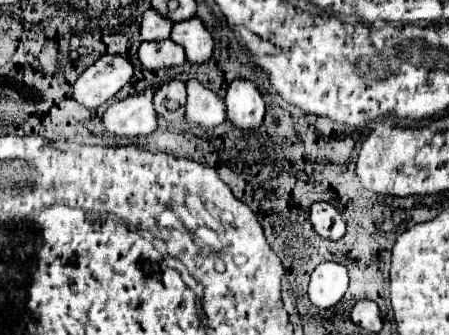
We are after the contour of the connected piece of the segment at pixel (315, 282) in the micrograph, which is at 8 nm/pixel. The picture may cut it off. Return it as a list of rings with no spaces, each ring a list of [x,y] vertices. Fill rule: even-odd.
[[[321,262],[309,280],[309,300],[317,308],[331,308],[335,306],[349,284],[347,268],[337,262]]]

